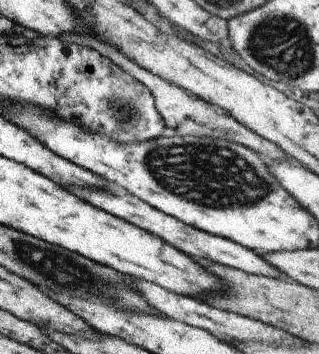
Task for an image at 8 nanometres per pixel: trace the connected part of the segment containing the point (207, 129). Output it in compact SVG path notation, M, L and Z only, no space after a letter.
M66 33L59 35L58 38L66 42L78 43L79 45L96 49L101 55L108 57L116 66L119 66L123 71L126 71L132 78L139 80L150 91L156 110L162 117L170 134L224 139L248 147L250 150L257 152L266 161L281 163L282 161L287 160L288 156L285 152L281 148L278 148L273 142L258 136L254 131L246 128L242 123L236 122L236 119L232 118L226 112L217 109L213 105L209 105L198 97L192 96L192 94L189 94L184 89L166 82L158 75L153 75L151 72L144 70L142 67L134 64L129 58L126 58L122 53L119 53L114 47L107 45L106 43L101 43L90 35Z

